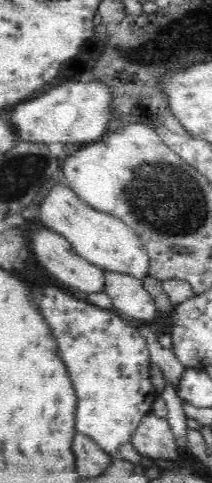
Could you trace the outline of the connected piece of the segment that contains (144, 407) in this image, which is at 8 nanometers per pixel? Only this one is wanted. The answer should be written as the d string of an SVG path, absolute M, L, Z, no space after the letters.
M41 286L35 290L38 309L55 335L60 359L68 368L78 396L76 430L88 434L113 459L118 459L118 448L129 442L137 423L151 412L158 397L150 383L146 337L113 310L76 299L57 287Z

